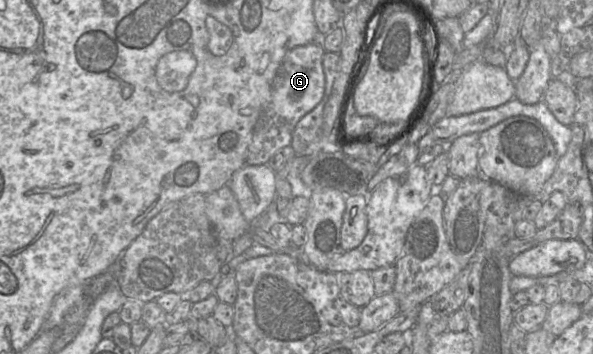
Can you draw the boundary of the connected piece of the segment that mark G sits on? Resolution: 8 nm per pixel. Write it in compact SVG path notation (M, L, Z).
M319 36L316 41L294 47L286 53L274 78L270 99L254 125L246 164L266 164L277 151L291 145L292 134L299 120L312 111L324 97L325 75L322 58L325 52Z

